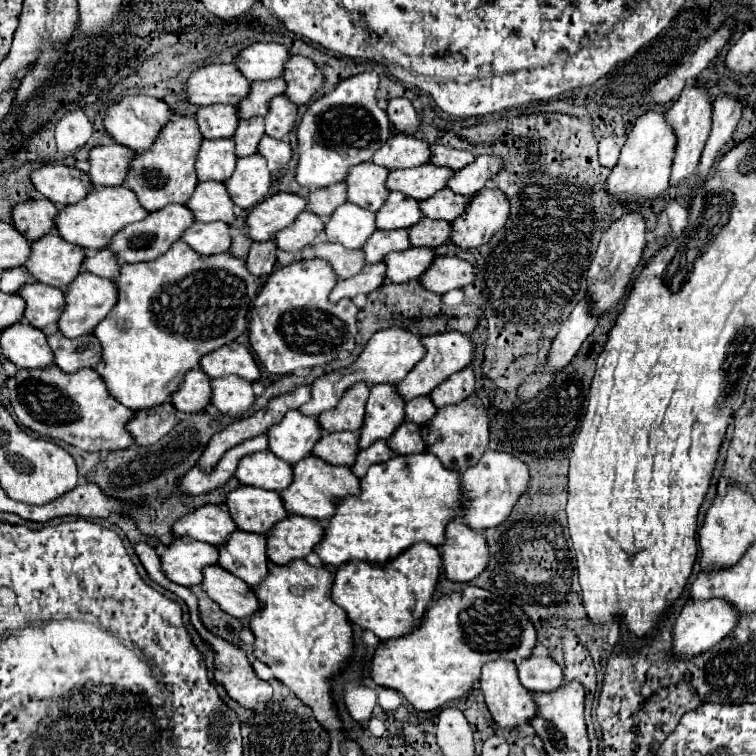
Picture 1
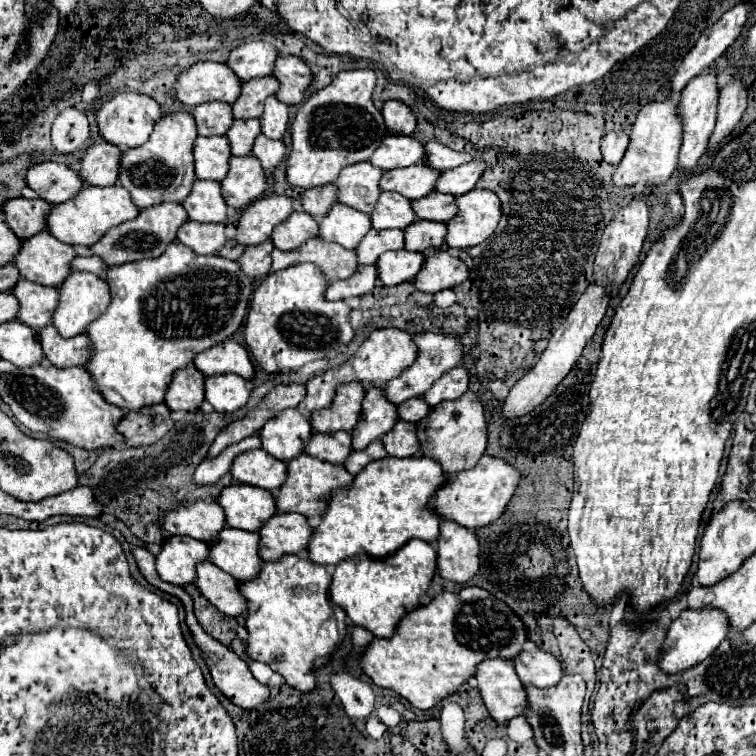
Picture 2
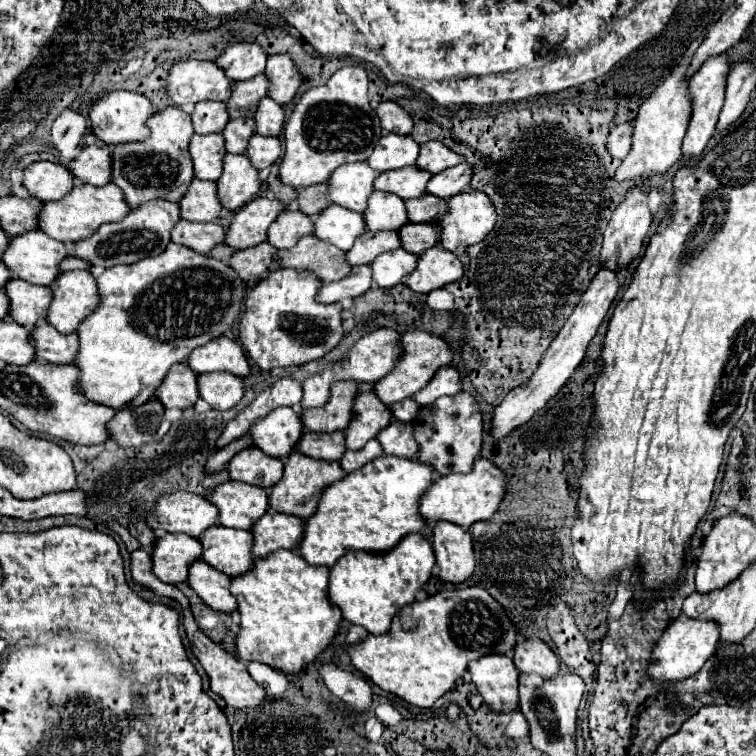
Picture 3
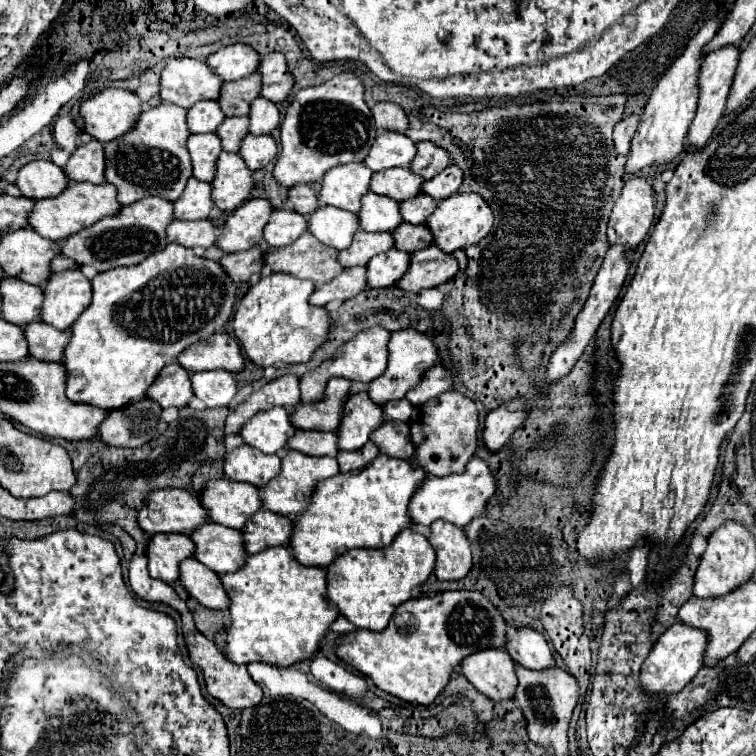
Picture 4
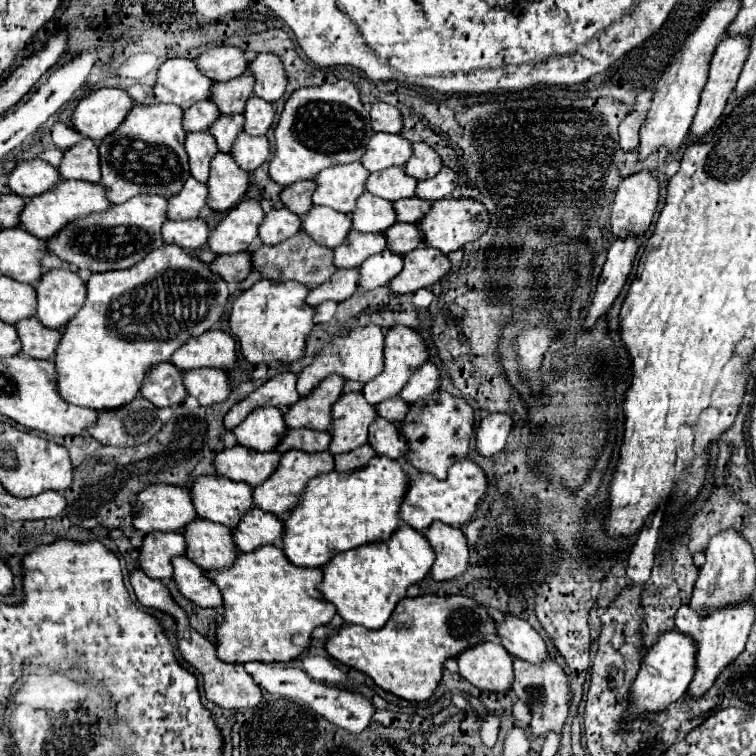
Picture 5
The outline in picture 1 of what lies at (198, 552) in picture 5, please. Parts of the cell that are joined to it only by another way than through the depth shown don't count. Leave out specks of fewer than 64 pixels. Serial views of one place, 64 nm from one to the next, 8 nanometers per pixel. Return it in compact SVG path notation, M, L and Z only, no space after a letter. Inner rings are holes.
M242 530L232 532L226 544L218 546L218 566L232 572L248 586L258 584L268 574L266 538Z

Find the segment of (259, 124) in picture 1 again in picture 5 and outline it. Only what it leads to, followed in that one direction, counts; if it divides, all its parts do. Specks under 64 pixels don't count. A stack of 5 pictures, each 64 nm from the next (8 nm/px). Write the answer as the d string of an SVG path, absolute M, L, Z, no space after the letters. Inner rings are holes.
M222 114L222 116L218 116L216 124L212 124L212 128L208 128L208 132L218 142L218 150L220 152L228 152L232 148L232 142L242 132L242 124L244 124L244 116L242 114L232 114L232 116L224 116Z

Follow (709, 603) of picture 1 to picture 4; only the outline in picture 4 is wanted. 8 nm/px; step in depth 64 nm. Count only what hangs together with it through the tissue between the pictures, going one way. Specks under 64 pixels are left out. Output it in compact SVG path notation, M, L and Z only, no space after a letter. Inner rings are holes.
M676 622L656 640L648 658L644 660L642 672L640 672L640 688L644 688L644 692L650 696L660 696L660 694L670 696L680 692L702 668L704 650L706 650L704 632L698 628L690 628L682 622Z

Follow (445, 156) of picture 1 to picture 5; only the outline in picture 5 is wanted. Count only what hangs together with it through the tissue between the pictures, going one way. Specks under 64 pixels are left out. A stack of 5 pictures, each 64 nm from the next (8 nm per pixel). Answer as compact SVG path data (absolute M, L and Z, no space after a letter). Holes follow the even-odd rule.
M424 142L412 144L412 158L404 166L404 172L416 180L426 180L442 170L440 156Z

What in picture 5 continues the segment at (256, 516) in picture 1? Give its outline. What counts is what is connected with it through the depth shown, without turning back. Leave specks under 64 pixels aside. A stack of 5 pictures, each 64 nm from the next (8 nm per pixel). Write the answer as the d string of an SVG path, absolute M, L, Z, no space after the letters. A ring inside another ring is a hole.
M198 476L190 488L198 518L234 528L252 506L252 488L222 476Z

